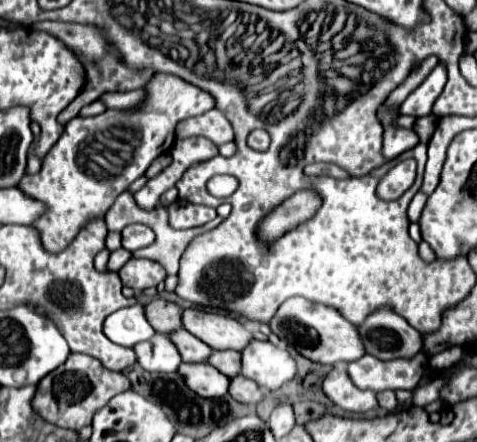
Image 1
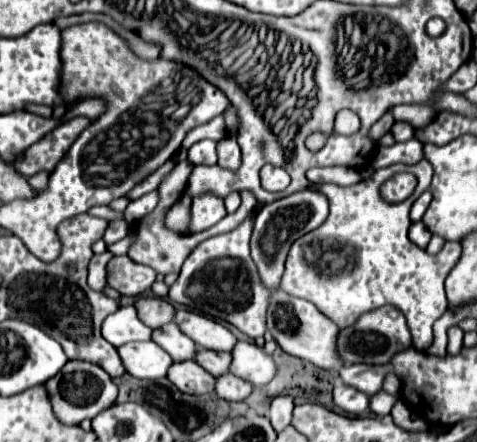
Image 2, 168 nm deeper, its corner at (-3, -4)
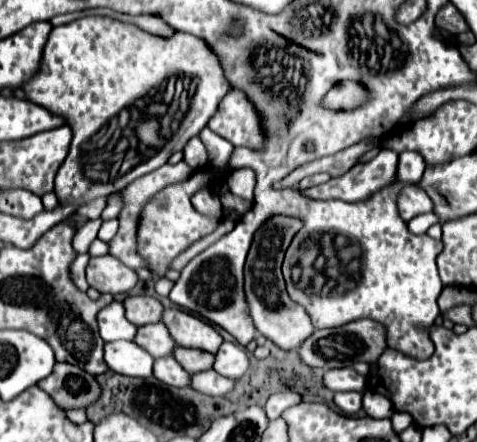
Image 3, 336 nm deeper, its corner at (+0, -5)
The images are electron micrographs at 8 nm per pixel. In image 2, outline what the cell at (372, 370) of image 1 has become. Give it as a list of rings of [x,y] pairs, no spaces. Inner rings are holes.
[[[352,364],[352,366],[344,366],[340,368],[340,378],[358,388],[360,392],[374,396],[376,392],[382,390],[384,378],[388,376],[388,372],[394,372],[392,364],[386,366],[362,366],[362,364]]]

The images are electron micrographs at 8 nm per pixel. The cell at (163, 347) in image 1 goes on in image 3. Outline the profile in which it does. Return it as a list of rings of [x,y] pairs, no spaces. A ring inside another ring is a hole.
[[[133,341],[105,343],[105,363],[127,377],[151,377],[153,357]]]

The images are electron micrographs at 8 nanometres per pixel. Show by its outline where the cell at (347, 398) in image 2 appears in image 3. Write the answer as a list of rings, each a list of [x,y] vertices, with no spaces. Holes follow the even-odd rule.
[[[347,391],[347,393],[335,393],[335,405],[345,415],[355,415],[361,411],[361,393]]]

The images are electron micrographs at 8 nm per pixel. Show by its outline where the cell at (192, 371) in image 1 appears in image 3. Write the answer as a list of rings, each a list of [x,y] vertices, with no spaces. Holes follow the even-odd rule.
[[[163,357],[155,359],[153,375],[171,387],[187,387],[189,385],[189,373],[173,359],[173,357]]]

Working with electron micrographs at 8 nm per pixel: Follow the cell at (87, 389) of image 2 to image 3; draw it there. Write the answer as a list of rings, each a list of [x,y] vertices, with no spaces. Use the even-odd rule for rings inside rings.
[[[57,363],[55,371],[39,383],[39,387],[61,409],[87,409],[99,399],[101,387],[93,375],[71,363]]]

